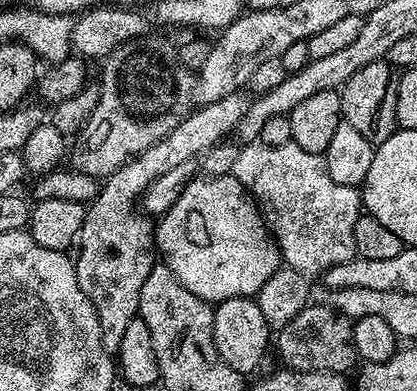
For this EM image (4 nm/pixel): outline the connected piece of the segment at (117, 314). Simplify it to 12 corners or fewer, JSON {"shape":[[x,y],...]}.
{"shape":[[251,98],[190,109],[108,178],[85,212],[79,288],[116,355],[155,265],[133,205],[232,135]]}

